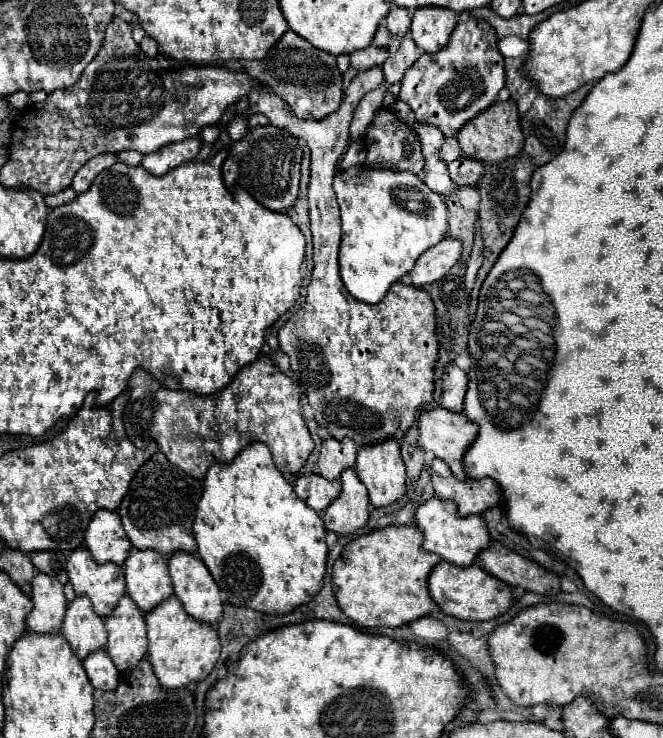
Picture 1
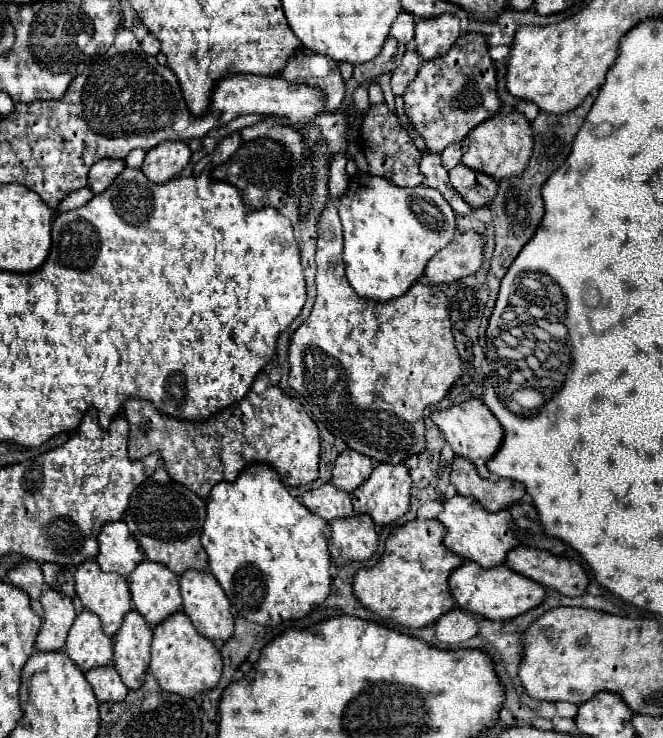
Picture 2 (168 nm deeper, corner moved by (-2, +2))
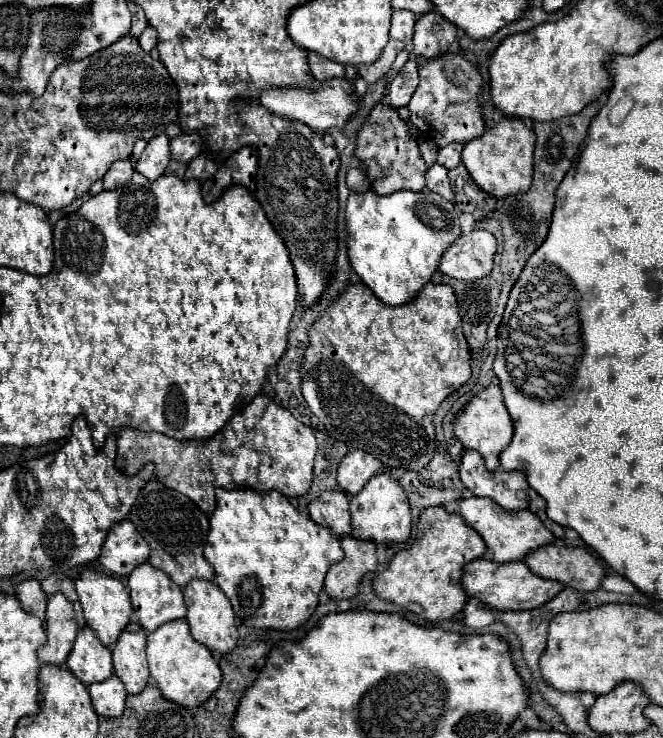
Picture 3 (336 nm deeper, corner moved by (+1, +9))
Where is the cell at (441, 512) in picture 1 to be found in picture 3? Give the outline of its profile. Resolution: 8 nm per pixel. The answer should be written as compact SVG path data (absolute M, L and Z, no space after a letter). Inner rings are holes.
M469 497L459 501L459 515L465 519L467 525L471 525L487 543L489 559L499 561L499 563L509 563L509 561L523 561L531 551L549 545L555 541L553 533L545 529L541 519L533 515L529 509L523 511L505 511L491 499L479 499L479 497Z

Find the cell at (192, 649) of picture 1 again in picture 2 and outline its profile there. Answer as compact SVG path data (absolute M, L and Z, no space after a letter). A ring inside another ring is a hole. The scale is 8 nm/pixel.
M176 612L176 616L168 616L164 624L156 624L154 628L150 672L158 680L160 688L164 688L166 692L192 698L198 692L206 692L218 684L222 672L222 656L212 640L196 632L184 612Z

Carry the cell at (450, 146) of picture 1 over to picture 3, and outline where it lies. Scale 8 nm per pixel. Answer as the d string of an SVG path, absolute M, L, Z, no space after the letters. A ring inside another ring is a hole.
M451 143L451 145L443 147L443 149L439 149L437 163L441 163L447 169L455 169L461 163L461 151L463 151L461 143Z

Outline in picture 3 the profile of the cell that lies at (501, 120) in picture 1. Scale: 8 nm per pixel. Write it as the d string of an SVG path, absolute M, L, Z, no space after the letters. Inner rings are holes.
M503 117L493 129L487 129L481 137L469 141L463 149L463 165L471 173L473 181L495 199L505 199L511 193L525 193L533 181L533 149L535 133L513 117Z

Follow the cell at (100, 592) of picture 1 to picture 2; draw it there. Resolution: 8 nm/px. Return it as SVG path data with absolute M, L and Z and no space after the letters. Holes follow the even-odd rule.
M86 560L86 564L80 564L76 574L74 574L74 582L76 582L76 594L82 600L84 608L98 614L102 620L102 628L108 636L114 636L116 630L122 624L122 618L128 610L132 610L132 598L130 598L130 588L124 576L116 576L114 572L102 572L100 566L96 564L96 560Z

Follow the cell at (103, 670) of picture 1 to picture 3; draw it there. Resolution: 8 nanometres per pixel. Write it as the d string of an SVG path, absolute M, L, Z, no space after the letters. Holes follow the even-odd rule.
M111 675L103 683L89 685L89 695L93 701L93 709L101 717L121 717L125 709L125 687L117 675Z

